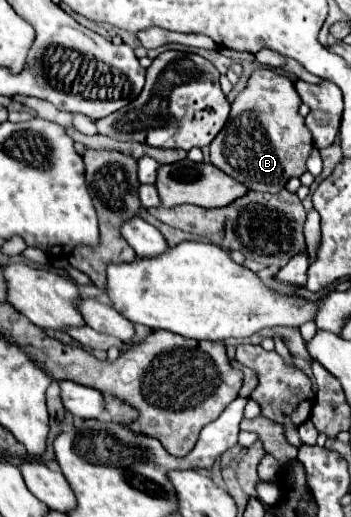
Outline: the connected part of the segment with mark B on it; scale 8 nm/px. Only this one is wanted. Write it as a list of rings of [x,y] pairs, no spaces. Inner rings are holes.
[[[256,69],[242,93],[232,101],[232,111],[226,127],[222,127],[222,131],[214,137],[214,143],[210,143],[210,163],[252,191],[278,193],[288,179],[300,177],[306,171],[306,159],[314,147],[312,135],[304,125],[304,117],[298,113],[300,105],[302,101],[288,77],[278,75],[272,69]]]

